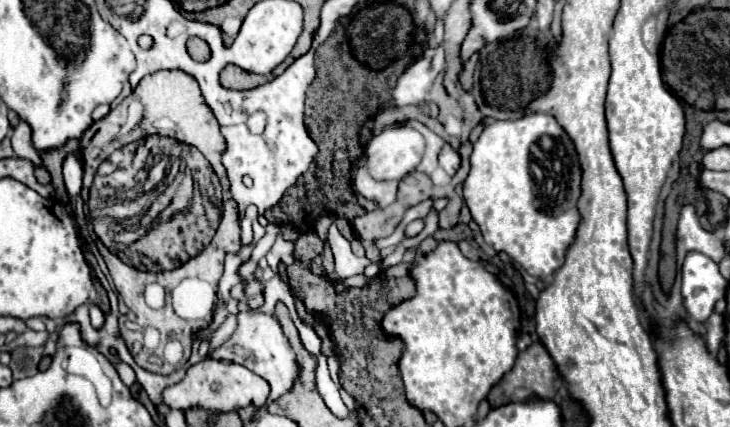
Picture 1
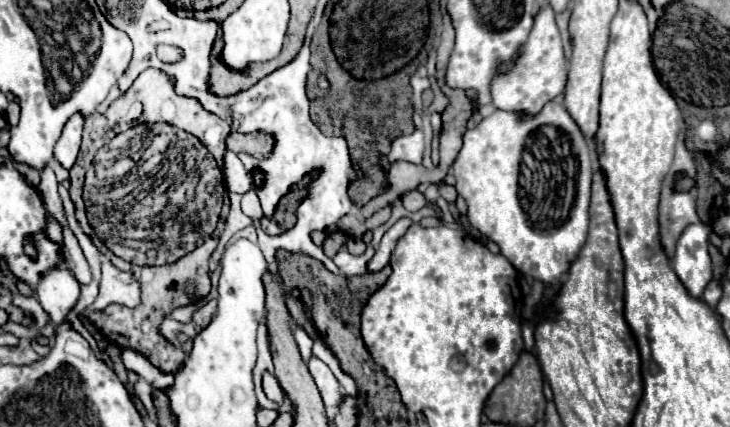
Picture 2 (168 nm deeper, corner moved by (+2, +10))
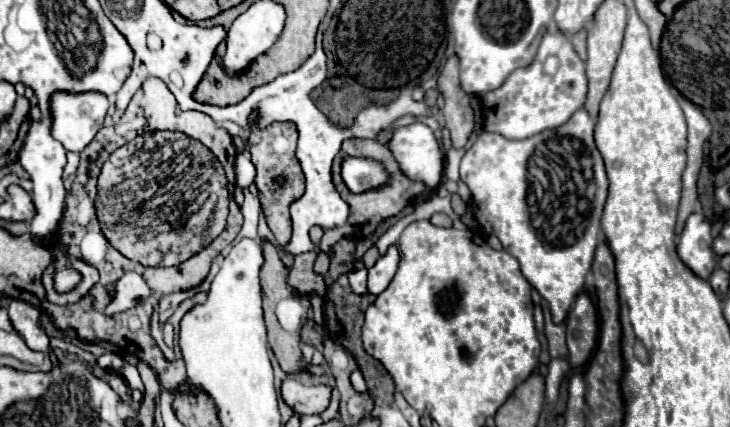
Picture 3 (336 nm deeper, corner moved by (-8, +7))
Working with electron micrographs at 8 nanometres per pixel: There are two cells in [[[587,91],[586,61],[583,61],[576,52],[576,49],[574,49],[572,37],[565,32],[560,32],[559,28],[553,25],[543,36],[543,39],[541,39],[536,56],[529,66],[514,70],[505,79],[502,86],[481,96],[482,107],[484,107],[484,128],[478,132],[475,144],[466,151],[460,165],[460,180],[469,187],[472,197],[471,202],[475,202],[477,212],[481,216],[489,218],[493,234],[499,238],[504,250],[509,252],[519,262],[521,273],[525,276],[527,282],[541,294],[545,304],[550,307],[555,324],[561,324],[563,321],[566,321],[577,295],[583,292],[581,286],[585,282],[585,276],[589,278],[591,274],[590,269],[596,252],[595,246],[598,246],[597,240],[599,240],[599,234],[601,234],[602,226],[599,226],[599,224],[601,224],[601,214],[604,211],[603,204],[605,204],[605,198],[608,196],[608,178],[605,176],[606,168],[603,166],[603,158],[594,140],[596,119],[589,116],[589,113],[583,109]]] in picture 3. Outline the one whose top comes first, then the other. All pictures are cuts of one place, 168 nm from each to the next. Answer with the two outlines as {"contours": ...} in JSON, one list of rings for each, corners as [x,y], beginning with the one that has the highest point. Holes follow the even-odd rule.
{"contours":[[[[553,25],[541,39],[529,66],[511,72],[502,86],[482,95],[484,131],[512,140],[523,140],[543,130],[566,124],[573,113],[583,109],[588,91],[586,61],[573,47],[572,37]]],[[[580,109],[573,113],[566,124],[558,126],[557,128],[543,130],[543,132],[539,132],[539,134],[534,134],[523,140],[512,140],[495,132],[481,130],[478,132],[475,144],[466,151],[461,160],[460,180],[469,187],[472,197],[471,202],[475,202],[477,212],[479,212],[481,216],[487,216],[487,218],[489,218],[493,234],[499,238],[504,250],[509,252],[509,254],[515,257],[519,262],[521,273],[525,276],[527,282],[541,294],[545,304],[550,307],[552,319],[555,324],[561,324],[563,321],[566,321],[577,295],[583,292],[581,286],[583,286],[583,282],[585,282],[585,276],[589,278],[591,274],[590,269],[596,252],[595,246],[598,246],[597,240],[599,240],[599,234],[601,234],[602,226],[599,226],[599,224],[601,224],[601,214],[603,214],[604,211],[603,204],[605,204],[605,198],[608,196],[608,178],[605,176],[606,168],[603,166],[603,158],[594,140],[595,126],[596,119],[589,116],[589,113],[585,111],[585,109]]]]}

